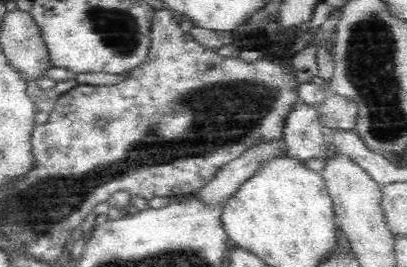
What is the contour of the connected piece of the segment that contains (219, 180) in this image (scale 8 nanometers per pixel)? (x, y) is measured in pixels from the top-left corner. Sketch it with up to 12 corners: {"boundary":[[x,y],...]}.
{"boundary":[[283,139],[255,143],[200,188],[206,203],[232,196],[276,157]]}

